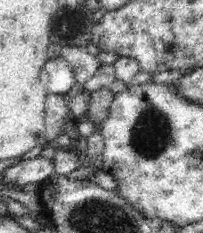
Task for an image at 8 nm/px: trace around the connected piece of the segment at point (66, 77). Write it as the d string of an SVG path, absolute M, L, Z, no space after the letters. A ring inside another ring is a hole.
M62 57L48 59L42 67L41 84L52 94L68 96L75 84L74 69Z

